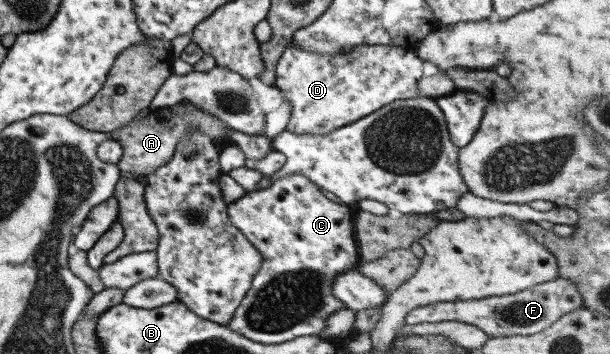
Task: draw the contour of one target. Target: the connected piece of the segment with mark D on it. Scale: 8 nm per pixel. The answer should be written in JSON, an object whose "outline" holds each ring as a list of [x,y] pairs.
{"outline":[[[289,44],[276,63],[275,84],[281,95],[291,105],[291,115],[285,130],[294,134],[330,134],[351,122],[356,122],[375,110],[396,100],[406,100],[421,96],[417,84],[422,78],[422,59],[414,49],[392,45],[357,46],[349,52],[339,54],[318,54],[306,52]]]}

